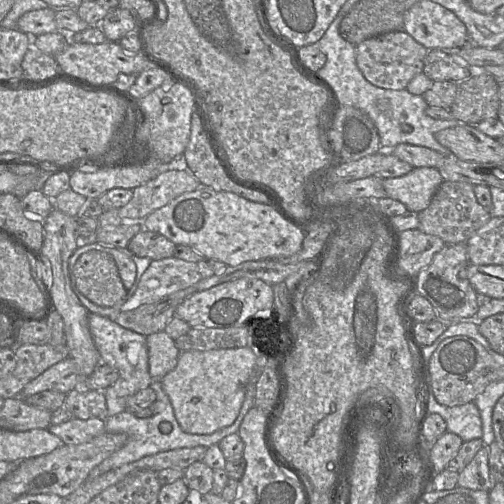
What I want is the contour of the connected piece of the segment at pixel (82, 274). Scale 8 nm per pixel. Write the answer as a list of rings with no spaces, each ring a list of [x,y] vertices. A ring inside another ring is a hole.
[[[101,251],[84,253],[74,267],[77,289],[91,302],[102,307],[122,304],[127,295],[111,255]]]

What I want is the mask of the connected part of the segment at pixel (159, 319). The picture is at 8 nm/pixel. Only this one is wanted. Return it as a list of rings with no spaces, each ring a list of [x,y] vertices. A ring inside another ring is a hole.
[[[192,285],[153,303],[140,305],[134,310],[122,311],[113,321],[144,336],[164,331],[175,316],[176,308],[196,292],[196,286]]]

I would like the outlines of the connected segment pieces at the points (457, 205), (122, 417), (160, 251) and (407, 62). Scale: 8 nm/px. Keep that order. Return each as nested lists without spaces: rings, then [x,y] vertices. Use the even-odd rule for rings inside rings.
[[[443,181],[429,206],[418,213],[418,229],[441,238],[446,244],[465,243],[491,218],[489,210],[476,199],[473,185],[466,182]]]
[[[254,345],[251,346],[251,348],[254,350],[257,356],[256,372],[254,372],[252,379],[247,383],[247,391],[244,402],[233,424],[207,435],[189,434],[184,432],[176,420],[172,404],[168,395],[163,390],[160,380],[153,380],[150,387],[156,392],[157,400],[163,404],[162,412],[149,418],[138,418],[134,413],[125,410],[114,416],[106,417],[106,431],[109,433],[125,433],[128,436],[128,442],[122,448],[114,452],[110,457],[108,457],[99,465],[94,467],[89,473],[89,478],[96,478],[108,471],[120,468],[128,463],[135,462],[146,456],[151,456],[161,452],[181,448],[193,448],[197,446],[209,447],[211,445],[218,445],[224,437],[233,433],[237,433],[245,415],[252,407],[254,407],[254,398],[256,391],[256,382],[258,381],[258,373],[259,375],[261,374],[262,369],[265,367],[268,361],[268,357],[264,355],[266,351],[260,352],[260,350]],[[162,422],[168,422],[171,424],[171,431],[168,434],[163,434],[159,430],[159,425]]]
[[[142,229],[130,240],[127,248],[138,257],[161,260],[174,256],[176,246],[165,236]]]
[[[404,30],[372,37],[355,46],[356,63],[365,79],[374,86],[391,90],[406,88],[412,78],[423,72],[428,51]]]

